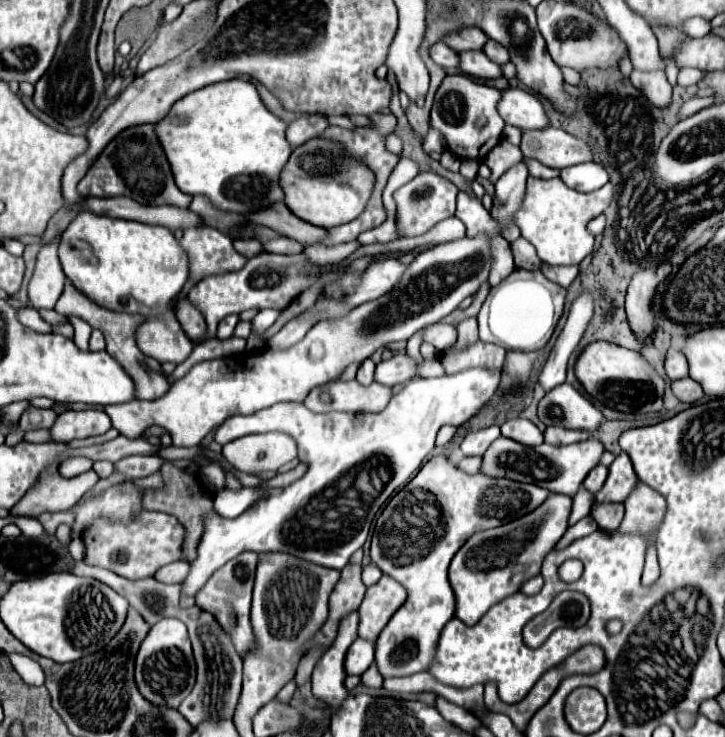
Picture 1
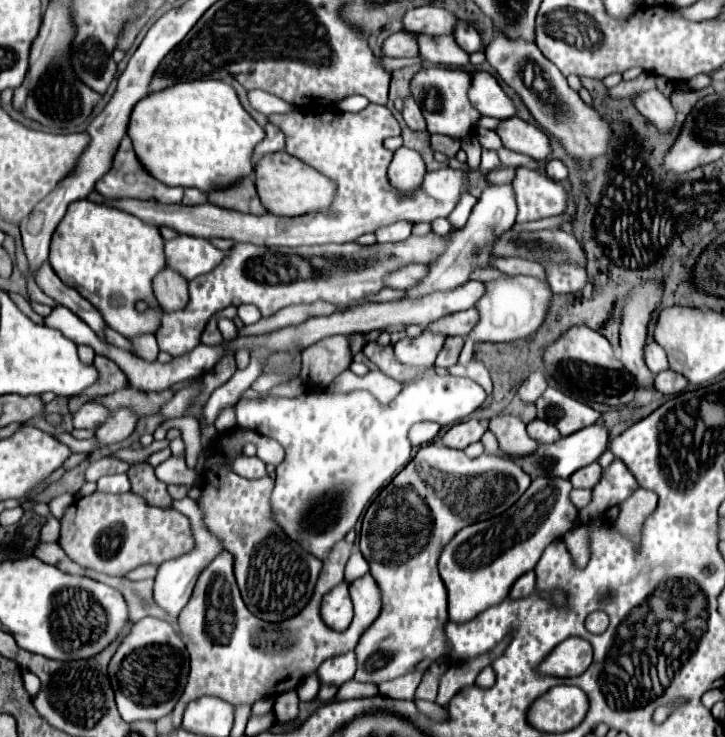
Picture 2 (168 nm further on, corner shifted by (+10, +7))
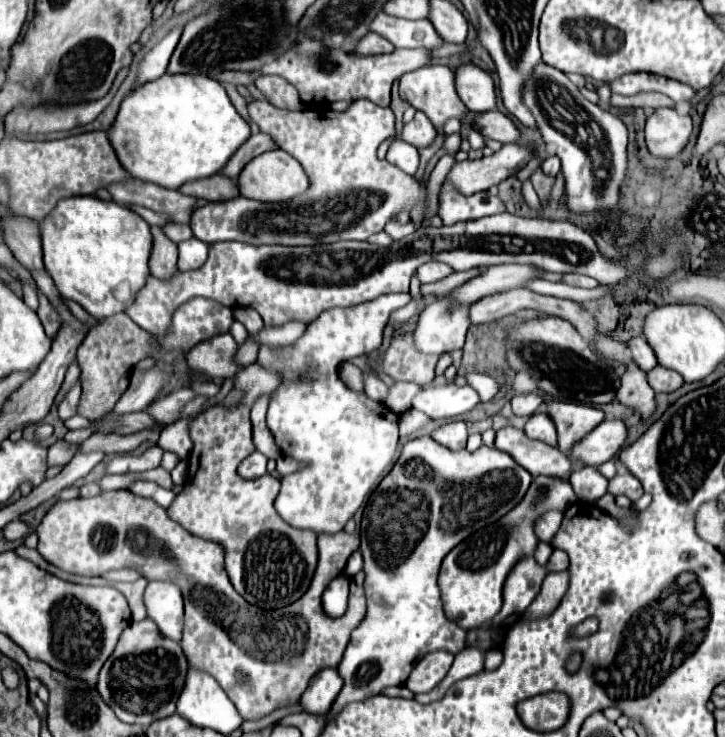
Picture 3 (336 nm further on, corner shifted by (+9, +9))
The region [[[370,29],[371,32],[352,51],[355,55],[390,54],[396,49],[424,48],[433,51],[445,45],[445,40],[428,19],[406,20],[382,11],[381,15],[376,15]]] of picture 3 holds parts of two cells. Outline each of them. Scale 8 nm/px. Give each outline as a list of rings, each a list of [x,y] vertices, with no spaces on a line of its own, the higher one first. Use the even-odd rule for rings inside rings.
[[[382,11],[381,15],[376,15],[370,29],[389,40],[396,49],[424,48],[426,51],[433,51],[445,45],[445,40],[428,19],[406,20],[389,16]]]
[[[369,32],[369,34],[367,34],[364,39],[360,41],[360,44],[357,44],[352,53],[361,56],[372,56],[390,54],[390,52],[395,50],[396,46],[389,42],[389,40],[386,40],[380,34]]]

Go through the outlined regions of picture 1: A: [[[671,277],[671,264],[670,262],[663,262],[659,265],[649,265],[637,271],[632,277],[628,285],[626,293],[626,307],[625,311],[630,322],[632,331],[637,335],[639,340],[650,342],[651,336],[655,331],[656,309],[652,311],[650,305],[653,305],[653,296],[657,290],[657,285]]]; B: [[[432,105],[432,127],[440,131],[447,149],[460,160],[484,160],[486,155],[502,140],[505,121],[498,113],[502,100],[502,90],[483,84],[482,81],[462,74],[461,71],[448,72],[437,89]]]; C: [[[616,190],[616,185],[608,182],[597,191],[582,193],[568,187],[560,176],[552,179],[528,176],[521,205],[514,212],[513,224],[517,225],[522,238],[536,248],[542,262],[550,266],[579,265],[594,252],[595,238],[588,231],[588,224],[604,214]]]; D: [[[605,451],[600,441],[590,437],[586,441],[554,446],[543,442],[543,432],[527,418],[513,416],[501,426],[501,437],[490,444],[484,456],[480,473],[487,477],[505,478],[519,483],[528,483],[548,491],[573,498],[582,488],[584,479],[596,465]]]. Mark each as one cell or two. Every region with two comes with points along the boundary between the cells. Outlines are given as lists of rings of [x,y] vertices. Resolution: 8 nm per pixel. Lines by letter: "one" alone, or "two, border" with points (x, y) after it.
A: one
B: one
C: one
D: two, border (501, 436), (507, 436), (528, 446), (536, 446), (543, 442)

